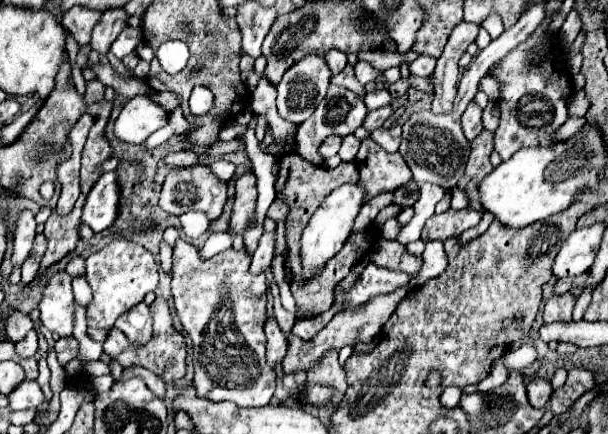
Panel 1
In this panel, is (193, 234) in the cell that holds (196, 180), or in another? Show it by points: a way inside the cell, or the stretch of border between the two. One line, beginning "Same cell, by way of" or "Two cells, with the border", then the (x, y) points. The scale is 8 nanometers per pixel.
Two cells, with the border (179, 217), (182, 214), (185, 214), (186, 212), (197, 210), (205, 213), (205, 215), (207, 215), (207, 217), (209, 218), (209, 221)

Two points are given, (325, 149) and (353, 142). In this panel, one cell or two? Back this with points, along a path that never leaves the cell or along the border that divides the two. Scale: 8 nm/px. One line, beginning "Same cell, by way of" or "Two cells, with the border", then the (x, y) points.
Two cells, with the border (338, 155), (338, 152), (340, 151), (343, 142), (343, 137)

